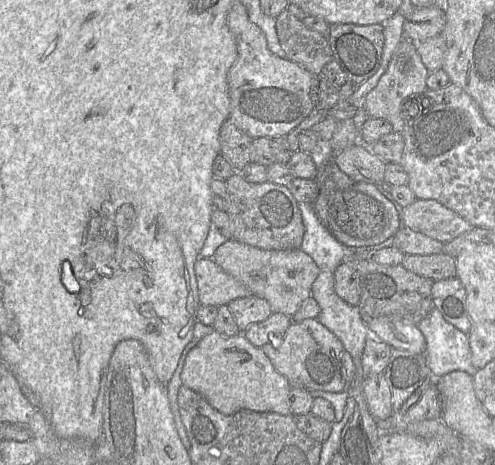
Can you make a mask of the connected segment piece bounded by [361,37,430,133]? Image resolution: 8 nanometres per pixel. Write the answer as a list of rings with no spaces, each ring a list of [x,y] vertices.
[[[403,37],[393,53],[387,70],[361,102],[362,109],[370,117],[387,120],[394,132],[401,133],[404,129],[402,101],[411,94],[421,93],[428,89],[426,80],[429,73],[417,52],[417,43]]]

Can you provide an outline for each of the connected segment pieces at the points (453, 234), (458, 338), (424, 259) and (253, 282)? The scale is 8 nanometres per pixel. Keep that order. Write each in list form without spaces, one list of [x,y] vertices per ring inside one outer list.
[[[416,199],[404,207],[403,226],[443,244],[474,228],[456,212],[433,199]]]
[[[436,307],[417,327],[424,335],[424,359],[434,378],[452,371],[464,371],[474,376],[477,369],[471,362],[468,335],[447,322]]]
[[[443,252],[431,255],[406,254],[401,265],[419,276],[434,281],[456,277],[455,257]]]
[[[234,239],[221,244],[213,255],[213,260],[229,275],[245,285],[254,295],[264,298],[273,312],[291,317],[302,302],[311,296],[312,284],[319,274],[315,261],[301,249],[265,250]]]

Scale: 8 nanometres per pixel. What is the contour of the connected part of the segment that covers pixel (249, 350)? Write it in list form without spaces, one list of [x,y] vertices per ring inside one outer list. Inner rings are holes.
[[[213,329],[188,352],[181,372],[181,382],[201,394],[222,414],[239,410],[291,414],[288,395],[291,385],[275,370],[260,347],[250,343],[242,332],[222,335]]]

